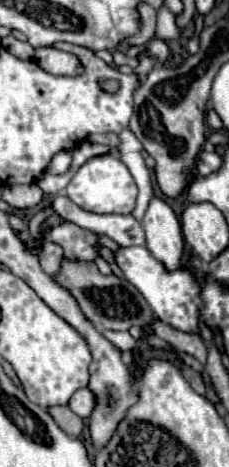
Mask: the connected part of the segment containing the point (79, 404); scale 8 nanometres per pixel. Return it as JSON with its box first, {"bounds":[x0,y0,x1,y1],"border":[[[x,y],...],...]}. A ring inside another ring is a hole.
{"bounds":[68,388,96,420],"border":[[[80,388],[80,390],[72,396],[72,400],[70,400],[68,406],[70,406],[70,410],[76,412],[80,418],[88,420],[88,418],[90,418],[90,412],[94,410],[94,404],[96,404],[94,392],[90,392],[88,388]]]}

